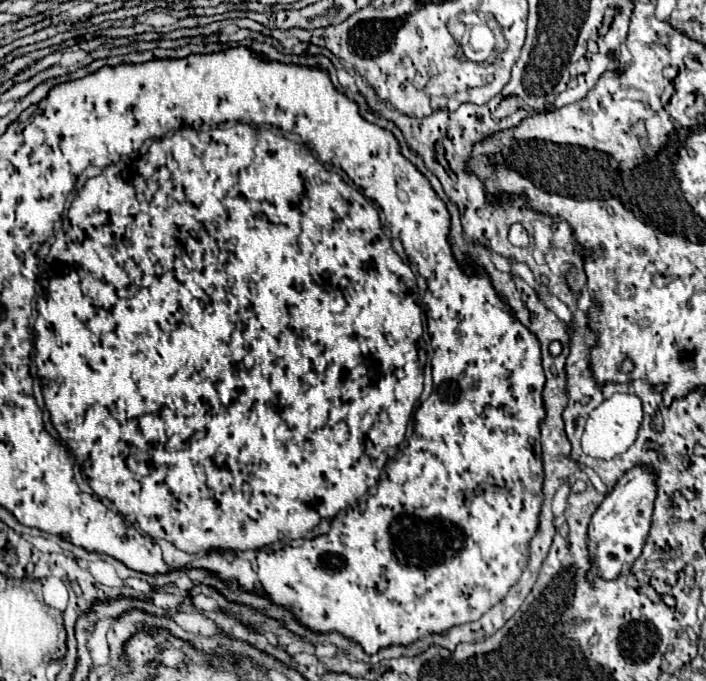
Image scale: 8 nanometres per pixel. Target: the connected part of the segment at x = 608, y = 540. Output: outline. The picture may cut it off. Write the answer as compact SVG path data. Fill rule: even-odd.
M632 467L616 483L612 493L604 497L588 525L588 553L592 561L590 575L602 579L616 579L622 575L624 563L634 563L646 543L650 519L656 499L656 475L650 467Z

